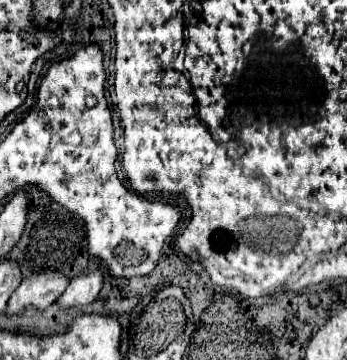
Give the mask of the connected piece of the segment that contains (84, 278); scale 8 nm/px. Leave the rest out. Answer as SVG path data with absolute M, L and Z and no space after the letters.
M98 269L96 271L88 271L88 273L80 273L70 281L66 291L58 299L58 303L62 307L88 305L98 297L98 293L102 289L102 283L104 283L104 275Z

